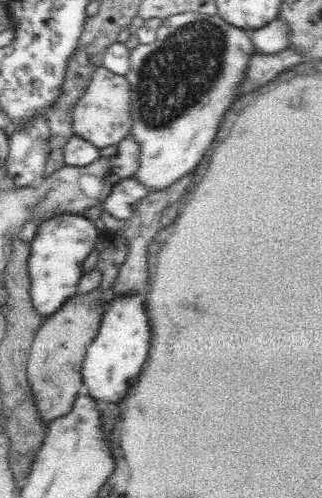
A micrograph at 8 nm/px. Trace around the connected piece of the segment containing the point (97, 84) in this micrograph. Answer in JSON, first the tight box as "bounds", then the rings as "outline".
{"bounds":[73,66,133,150],"outline":[[[104,66],[99,67],[92,76],[87,90],[81,94],[73,108],[73,133],[83,137],[99,150],[119,144],[131,133],[133,121],[129,115],[131,106],[131,87],[127,78],[112,73]]]}

